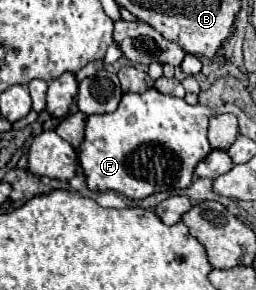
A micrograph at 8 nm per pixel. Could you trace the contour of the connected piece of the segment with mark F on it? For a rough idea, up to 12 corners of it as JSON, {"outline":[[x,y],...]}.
{"outline":[[155,88],[85,122],[93,192],[191,184],[211,110]]}

